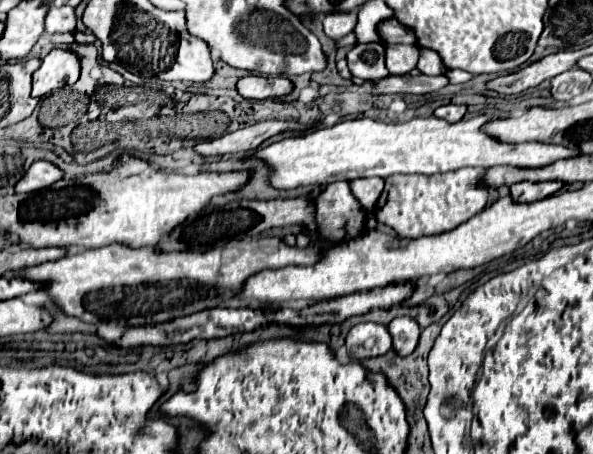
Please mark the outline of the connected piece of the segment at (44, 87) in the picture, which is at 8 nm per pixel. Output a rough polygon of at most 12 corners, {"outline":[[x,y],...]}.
{"outline":[[52,49],[34,73],[32,95],[44,97],[80,77],[72,49]]}

